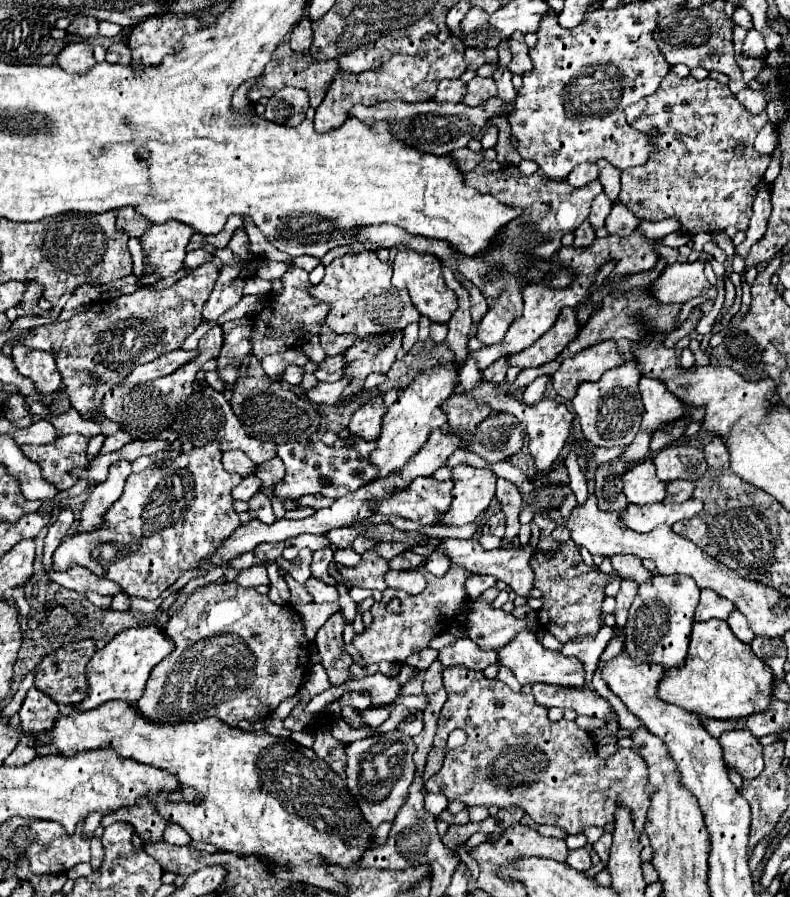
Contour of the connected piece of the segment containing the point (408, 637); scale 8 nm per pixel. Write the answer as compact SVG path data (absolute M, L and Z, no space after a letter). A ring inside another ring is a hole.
M424 563L420 567L416 567L416 571L426 575L426 581L428 581L426 589L418 595L410 595L410 593L400 591L400 589L384 591L384 599L380 603L372 605L372 617L374 617L372 625L362 635L354 637L352 645L358 649L358 653L366 661L366 665L380 663L380 661L404 663L408 655L426 649L428 643L436 635L444 633L452 625L452 621L456 617L456 611L462 607L462 603L466 603L468 595L466 595L466 589L464 589L464 581L468 579L470 573L462 565L452 565L452 569L448 571L446 577L430 575L424 569ZM392 599L400 601L400 611L398 613L390 613L386 609L386 605Z

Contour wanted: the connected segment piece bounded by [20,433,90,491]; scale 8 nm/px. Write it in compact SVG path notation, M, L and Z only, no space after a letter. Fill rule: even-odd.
M80 433L60 435L54 443L46 445L22 445L22 453L40 465L42 477L50 481L58 491L64 491L76 483L72 469L88 469L88 437Z

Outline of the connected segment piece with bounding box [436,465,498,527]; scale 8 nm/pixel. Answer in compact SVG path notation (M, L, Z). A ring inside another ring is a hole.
M456 465L452 469L452 505L436 525L468 525L488 509L496 493L496 475L490 469Z

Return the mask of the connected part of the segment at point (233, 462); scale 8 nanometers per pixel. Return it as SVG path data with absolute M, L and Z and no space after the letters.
M226 451L222 455L222 463L224 463L224 469L226 471L234 471L242 477L248 477L256 471L256 463L250 461L246 457L246 453L240 453L240 451Z

